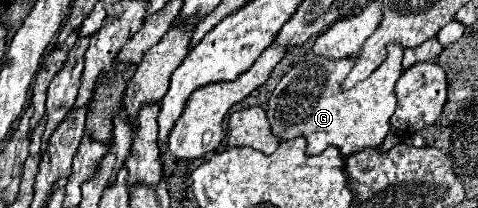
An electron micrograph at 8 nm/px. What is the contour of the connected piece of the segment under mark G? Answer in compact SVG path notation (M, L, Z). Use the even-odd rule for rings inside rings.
M399 45L387 47L387 59L365 81L357 83L349 91L341 91L339 85L347 77L353 59L327 61L321 57L305 55L275 87L267 103L267 121L271 133L279 139L307 139L307 155L321 155L327 147L337 147L343 157L359 153L367 147L379 149L389 133L389 119L397 107L395 83L401 75L403 49Z

